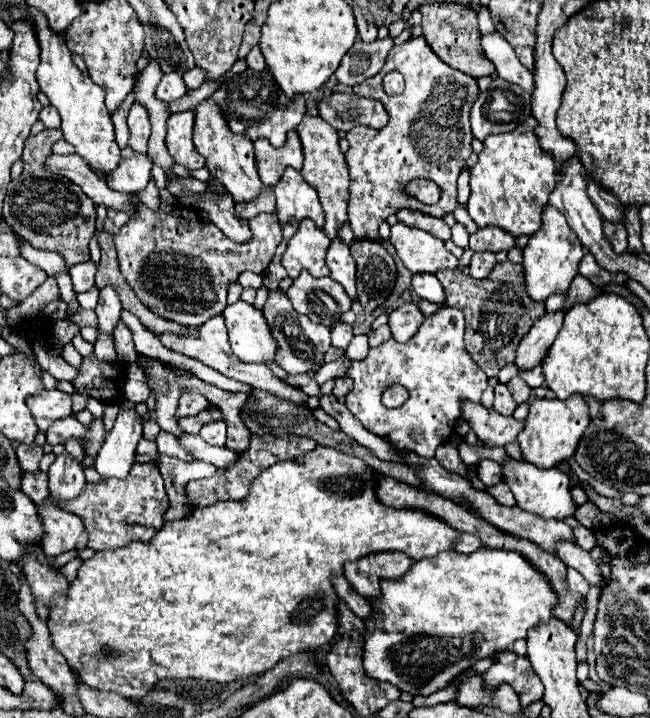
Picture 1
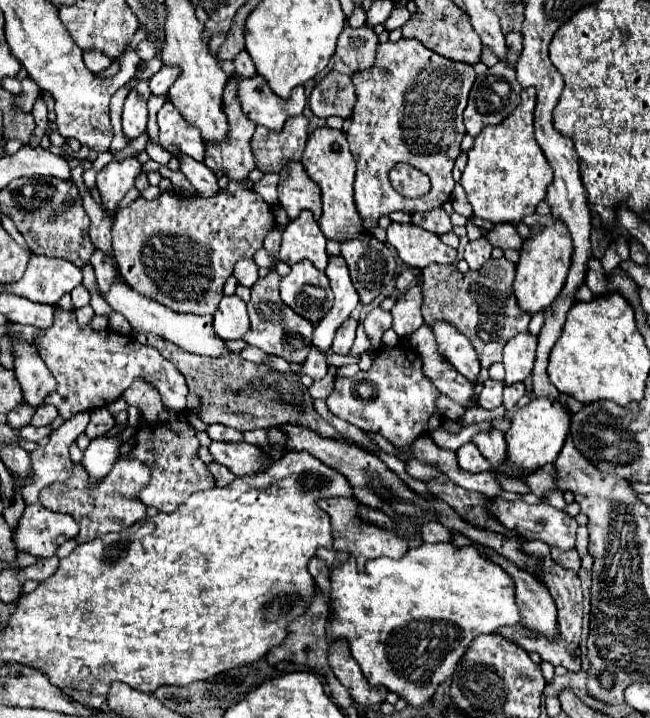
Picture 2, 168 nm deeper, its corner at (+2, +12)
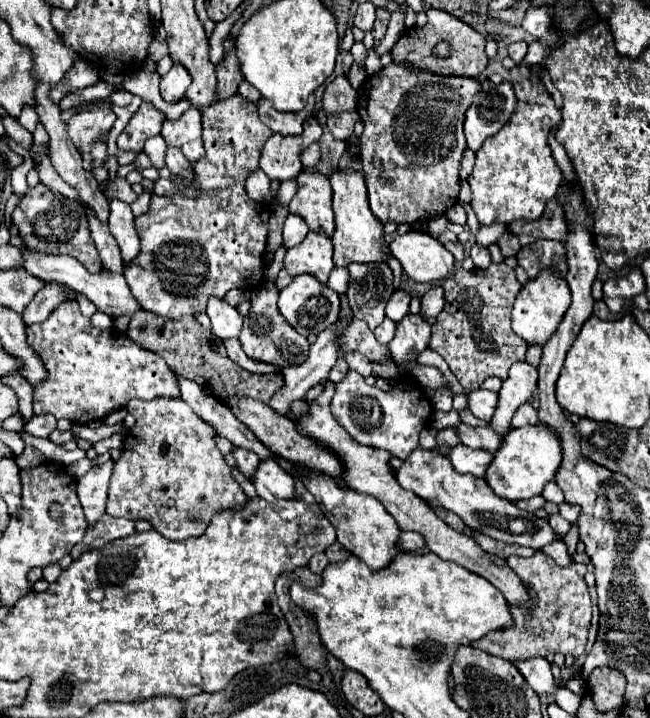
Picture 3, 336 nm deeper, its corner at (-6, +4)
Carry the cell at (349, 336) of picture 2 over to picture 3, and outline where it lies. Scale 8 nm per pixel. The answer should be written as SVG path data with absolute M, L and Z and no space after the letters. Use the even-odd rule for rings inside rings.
M342 352L342 358L348 362L350 370L356 370L358 374L362 374L364 378L370 376L370 362L366 360L366 356L362 356L360 352Z

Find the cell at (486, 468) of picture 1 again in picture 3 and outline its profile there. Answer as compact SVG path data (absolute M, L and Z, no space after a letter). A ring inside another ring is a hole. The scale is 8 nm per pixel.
M458 444L450 452L450 460L458 474L472 474L476 478L484 478L492 462L492 454L486 450L472 450L464 444Z

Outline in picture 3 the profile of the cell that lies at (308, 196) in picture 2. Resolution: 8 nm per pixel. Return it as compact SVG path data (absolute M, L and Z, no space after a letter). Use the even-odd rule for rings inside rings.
M302 170L298 180L298 192L288 204L290 212L304 218L310 230L322 230L328 236L334 234L332 214L332 188L324 174Z

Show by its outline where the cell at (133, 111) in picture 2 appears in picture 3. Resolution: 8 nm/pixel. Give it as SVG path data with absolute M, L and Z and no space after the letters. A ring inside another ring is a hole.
M142 102L138 112L130 118L124 132L118 136L120 152L142 152L144 142L156 134L160 134L164 122L164 114L154 108L152 102Z

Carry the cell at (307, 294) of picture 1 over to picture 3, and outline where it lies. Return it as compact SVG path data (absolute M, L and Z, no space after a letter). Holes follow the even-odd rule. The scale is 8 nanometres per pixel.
M300 274L292 280L290 286L280 290L280 300L278 300L278 310L282 312L282 316L286 316L286 320L302 334L302 336L310 336L310 334L320 334L322 330L326 330L326 326L334 324L338 318L338 308L340 308L340 298L338 294L328 288L326 284L320 284L312 274Z

